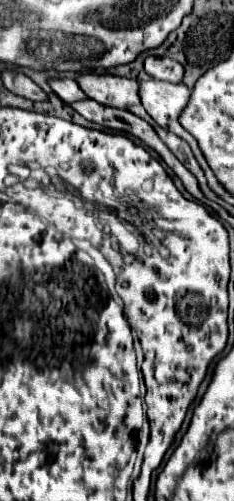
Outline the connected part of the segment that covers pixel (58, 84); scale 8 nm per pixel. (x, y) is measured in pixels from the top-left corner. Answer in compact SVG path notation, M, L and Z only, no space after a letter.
M49 79L49 87L63 99L63 101L75 101L75 99L85 99L83 91L77 87L73 79Z

